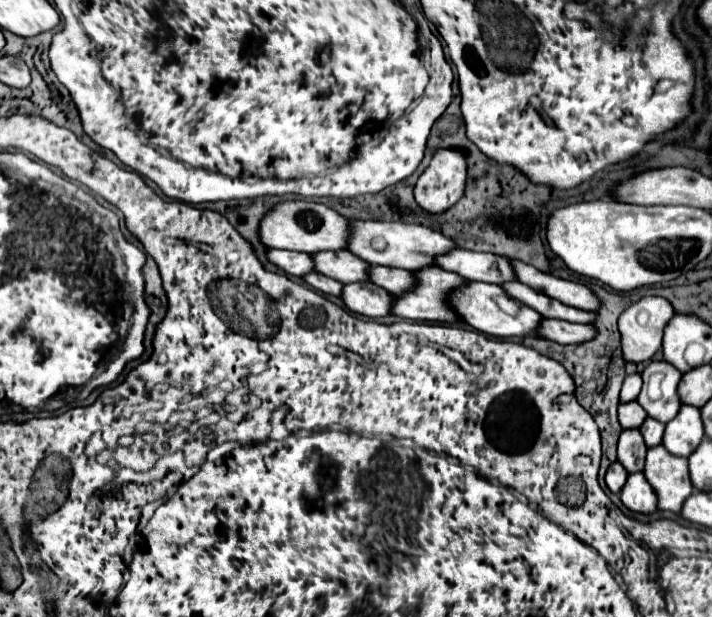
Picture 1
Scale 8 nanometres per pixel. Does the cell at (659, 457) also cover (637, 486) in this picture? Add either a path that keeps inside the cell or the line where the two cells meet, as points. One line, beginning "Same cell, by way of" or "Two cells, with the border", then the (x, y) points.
Two cells, with the border (643, 472), (644, 476), (646, 477), (646, 480), (648, 481), (648, 484), (650, 484), (651, 489), (655, 494), (657, 501), (657, 509)

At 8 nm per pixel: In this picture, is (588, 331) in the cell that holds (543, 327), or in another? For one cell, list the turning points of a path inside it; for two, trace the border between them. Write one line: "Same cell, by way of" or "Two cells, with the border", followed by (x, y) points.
Same cell, by way of (574, 336)

